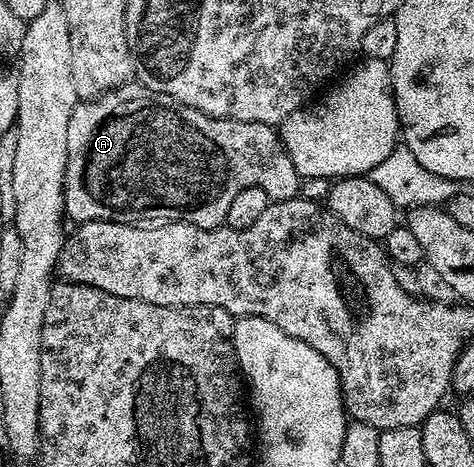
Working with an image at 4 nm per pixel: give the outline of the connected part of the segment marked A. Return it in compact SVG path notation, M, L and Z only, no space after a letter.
M125 83L125 84L123 84L123 85L120 85L120 86L118 86L118 88L116 88L116 89L112 89L112 90L110 90L110 92L108 92L108 93L103 93L103 94L102 94L102 96L100 96L100 97L93 97L93 98L91 98L91 99L84 99L84 100L81 100L81 101L80 101L80 102L79 102L79 104L77 104L77 106L76 106L76 110L75 110L75 111L74 111L74 112L72 112L72 114L71 114L71 115L70 115L70 123L69 123L69 124L68 124L68 126L67 126L67 127L66 127L66 179L65 179L65 180L64 180L64 212L65 212L65 214L66 214L66 217L67 217L67 220L68 220L68 221L69 221L69 222L72 222L72 223L83 223L83 222L85 222L85 221L117 221L117 222L118 222L118 223L126 223L126 224L127 224L127 225L131 225L131 224L133 224L133 222L135 222L135 221L136 221L136 220L137 220L137 219L144 219L144 218L140 218L140 217L152 217L152 218L148 218L148 219L151 219L151 220L152 220L152 221L153 221L153 222L156 222L156 223L163 223L163 222L165 222L165 221L185 221L185 222L186 222L186 223L190 223L190 224L191 224L191 225L193 225L193 226L194 226L194 227L198 227L198 228L199 228L199 229L218 229L218 228L221 228L221 226L223 226L223 225L224 225L224 224L225 224L225 222L226 222L226 211L230 211L230 203L231 203L231 201L233 201L233 200L234 200L234 195L238 195L238 191L246 191L246 187L262 187L262 191L266 191L266 195L267 195L267 196L268 196L268 200L269 200L269 202L274 202L274 201L288 201L288 200L289 200L289 199L290 199L290 198L291 198L291 197L294 197L294 196L297 196L297 194L299 194L299 193L300 193L300 192L301 192L301 189L302 189L302 178L301 178L301 175L300 175L300 173L299 173L299 172L298 172L298 170L297 170L297 169L296 169L296 168L295 168L295 167L294 167L294 163L290 163L290 155L289 155L289 154L288 154L288 152L287 152L287 151L286 151L286 147L285 147L285 146L284 146L284 145L283 145L283 143L281 143L281 142L280 142L280 134L279 134L279 132L277 132L277 130L276 130L276 129L275 129L275 128L273 128L273 126L270 126L270 125L267 125L267 124L266 124L266 123L246 123L246 122L245 122L245 121L232 121L232 120L230 120L230 119L229 119L229 118L228 118L228 117L211 117L211 116L210 116L210 115L206 115L206 114L205 114L205 113L203 113L203 112L202 112L202 111L198 111L198 110L197 110L197 109L195 109L195 108L194 108L194 107L186 107L186 103L178 103L178 99L170 99L170 95L162 95L162 94L161 94L161 93L159 93L159 92L158 92L158 91L150 91L150 87L146 87L146 86L145 86L145 85L142 85L142 84L139 84L139 83Z

